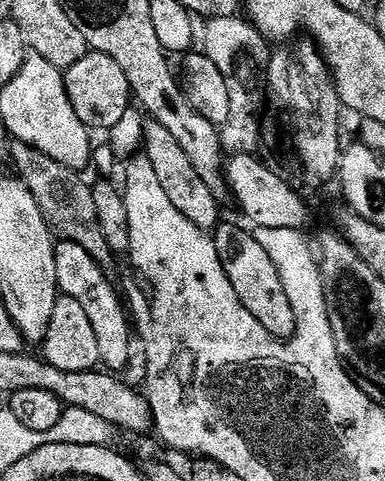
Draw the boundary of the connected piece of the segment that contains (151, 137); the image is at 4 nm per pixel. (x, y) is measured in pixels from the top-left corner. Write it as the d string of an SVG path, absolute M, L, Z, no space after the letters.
M148 121L145 126L145 156L153 164L153 172L157 172L157 180L161 180L161 188L173 200L173 206L202 230L214 231L220 225L219 202L216 191L211 189L210 184L193 168L193 160L185 156L185 148L177 144L177 139L163 127L160 122Z

